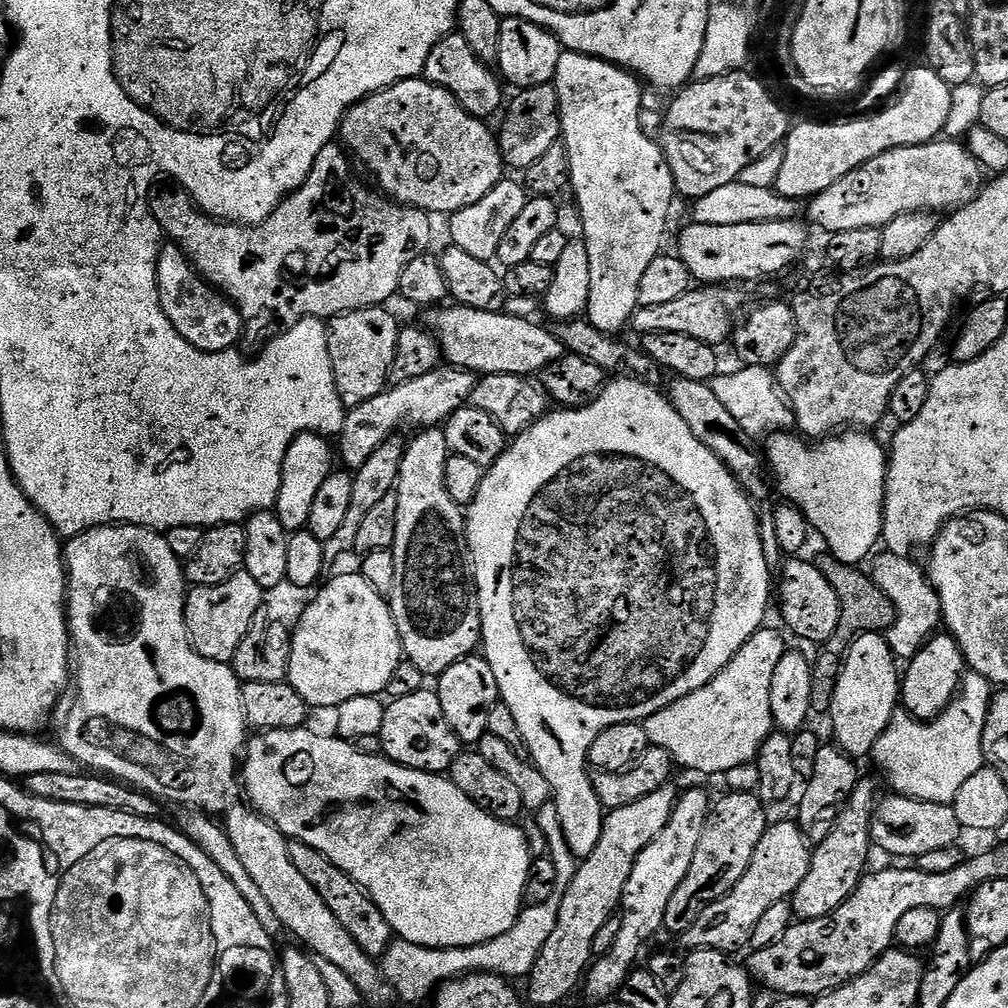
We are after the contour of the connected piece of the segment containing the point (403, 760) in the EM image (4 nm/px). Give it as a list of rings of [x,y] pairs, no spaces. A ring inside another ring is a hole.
[[[432,690],[406,694],[406,698],[392,700],[385,707],[379,738],[382,753],[387,759],[423,772],[447,773],[462,751],[460,739],[454,730],[450,730],[446,714],[442,714],[442,702]]]

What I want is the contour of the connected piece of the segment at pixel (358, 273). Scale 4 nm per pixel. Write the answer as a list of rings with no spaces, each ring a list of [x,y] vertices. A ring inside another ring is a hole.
[[[333,142],[328,144],[322,150],[322,154],[318,154],[318,158],[314,162],[314,166],[310,170],[310,174],[302,187],[297,188],[295,192],[289,192],[287,198],[263,222],[255,226],[241,226],[236,222],[225,223],[225,221],[217,220],[215,216],[208,215],[207,212],[201,212],[196,207],[188,191],[180,187],[179,184],[169,182],[164,178],[157,178],[148,191],[150,214],[154,214],[161,233],[171,243],[176,244],[185,252],[188,256],[188,261],[196,267],[197,272],[213,288],[223,292],[239,308],[240,316],[243,318],[245,326],[242,333],[243,339],[245,341],[253,340],[256,344],[264,344],[267,340],[275,341],[287,329],[292,328],[297,322],[304,320],[308,316],[331,318],[341,316],[343,312],[353,312],[354,310],[362,310],[363,308],[378,308],[387,305],[389,303],[387,300],[392,295],[395,297],[399,293],[402,270],[406,270],[406,266],[410,266],[410,262],[414,262],[414,258],[425,255],[431,249],[428,247],[432,244],[433,217],[429,213],[421,210],[421,208],[412,208],[408,204],[397,204],[395,200],[385,198],[379,191],[373,190],[371,192],[366,185],[352,180],[351,163],[353,164],[353,161],[350,159],[349,153],[339,143]]]

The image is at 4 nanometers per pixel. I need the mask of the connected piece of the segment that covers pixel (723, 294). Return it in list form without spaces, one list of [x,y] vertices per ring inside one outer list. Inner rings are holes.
[[[696,286],[682,298],[673,298],[671,302],[665,302],[659,306],[637,307],[636,313],[632,315],[631,327],[637,328],[644,336],[654,334],[690,334],[690,338],[698,338],[698,342],[706,342],[713,346],[727,341],[734,331],[734,319],[732,320],[732,307],[736,304],[736,292],[732,286]]]

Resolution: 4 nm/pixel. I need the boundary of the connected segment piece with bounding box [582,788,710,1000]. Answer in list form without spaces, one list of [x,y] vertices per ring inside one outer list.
[[[688,788],[681,791],[676,798],[674,814],[670,822],[666,822],[666,830],[638,854],[634,862],[634,870],[630,870],[630,879],[626,882],[622,901],[622,930],[618,930],[618,938],[608,955],[593,959],[583,981],[582,992],[592,1000],[608,1000],[619,993],[626,982],[628,973],[632,971],[644,943],[664,928],[666,905],[674,898],[674,890],[686,878],[686,870],[690,870],[690,862],[694,862],[694,850],[698,850],[698,841],[702,839],[702,830],[708,821],[710,799],[700,788]]]

